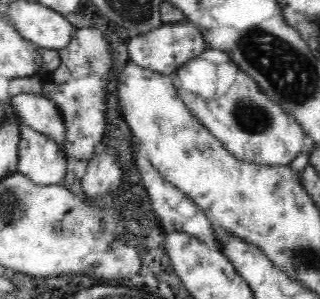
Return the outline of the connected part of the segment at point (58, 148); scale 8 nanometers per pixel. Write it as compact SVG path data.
M18 124L18 172L36 185L56 185L64 182L67 168L62 146L32 129Z

